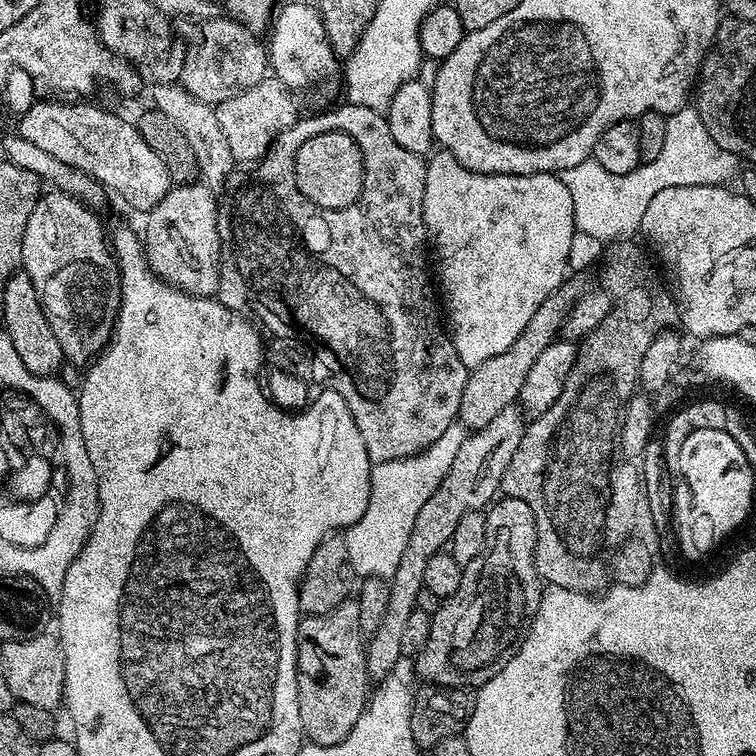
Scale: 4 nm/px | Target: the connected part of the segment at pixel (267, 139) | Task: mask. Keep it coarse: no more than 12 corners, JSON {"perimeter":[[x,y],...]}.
{"perimeter":[[265,78],[216,108],[233,161],[255,162],[294,119]]}

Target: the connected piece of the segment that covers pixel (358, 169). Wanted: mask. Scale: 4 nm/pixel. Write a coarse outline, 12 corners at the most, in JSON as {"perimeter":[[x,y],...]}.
{"perimeter":[[320,132],[295,155],[295,184],[324,209],[364,189],[348,132]]}

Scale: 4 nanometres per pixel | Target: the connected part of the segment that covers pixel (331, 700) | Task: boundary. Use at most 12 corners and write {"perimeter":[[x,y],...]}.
{"perimeter":[[356,598],[296,631],[298,714],[342,742],[370,697]]}

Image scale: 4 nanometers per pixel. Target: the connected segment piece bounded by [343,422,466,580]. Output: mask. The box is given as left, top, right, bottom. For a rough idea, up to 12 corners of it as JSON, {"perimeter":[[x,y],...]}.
{"perimeter":[[465,435],[373,464],[366,514],[343,533],[357,577],[388,580],[418,510]]}

